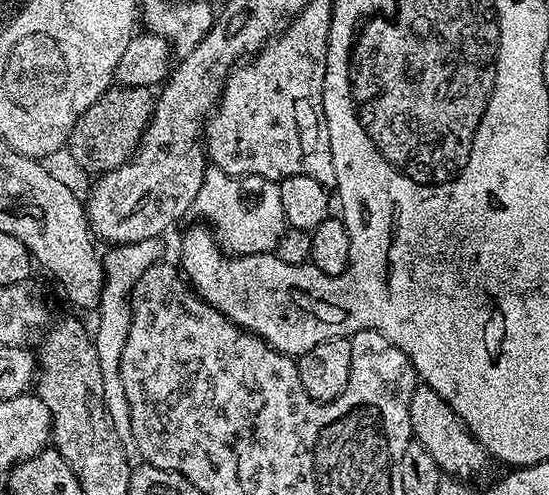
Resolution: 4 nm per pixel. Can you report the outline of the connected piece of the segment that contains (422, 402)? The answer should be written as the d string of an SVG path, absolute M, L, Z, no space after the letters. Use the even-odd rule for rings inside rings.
M417 384L414 395L410 395L410 427L414 440L422 443L426 451L430 451L441 474L457 479L472 479L475 473L483 471L484 464L489 464L488 454L472 438L472 432L458 419L458 415L448 406L446 399L442 399L438 391L426 384Z

